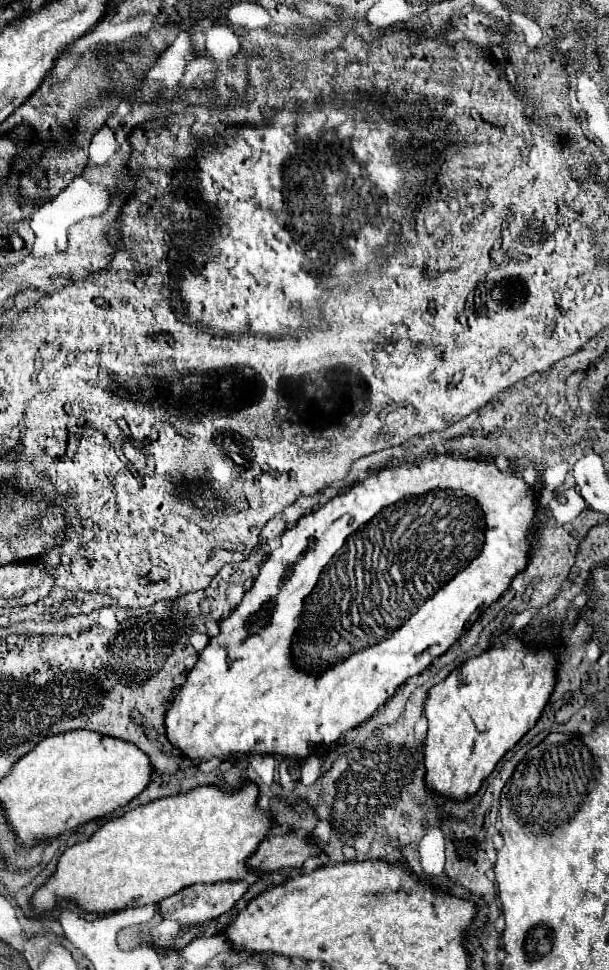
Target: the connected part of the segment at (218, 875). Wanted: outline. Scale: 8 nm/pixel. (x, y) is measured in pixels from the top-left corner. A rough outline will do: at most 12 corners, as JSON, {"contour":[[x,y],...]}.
{"contour":[[205,784],[109,818],[33,894],[87,912],[249,878],[259,788]]}

